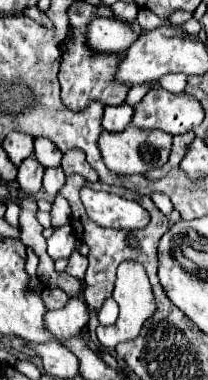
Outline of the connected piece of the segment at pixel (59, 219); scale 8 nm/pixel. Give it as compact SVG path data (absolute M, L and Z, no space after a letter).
M60 194L51 203L50 217L54 227L62 227L70 223L71 209L68 201Z

